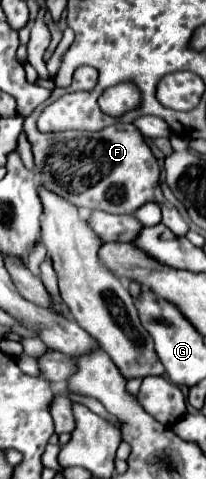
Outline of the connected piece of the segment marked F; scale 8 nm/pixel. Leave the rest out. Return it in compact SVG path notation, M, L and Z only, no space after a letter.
M55 89L51 101L47 99L35 113L31 113L23 129L33 147L35 167L41 175L43 185L59 187L61 195L69 199L77 207L101 209L107 213L135 213L143 203L157 201L163 209L163 223L175 235L187 235L189 225L181 217L181 213L165 199L159 185L159 163L149 149L141 131L131 123L115 123L105 127L103 131L67 131L67 133L39 133L37 117L39 113L51 105L55 99L65 95L65 89Z

